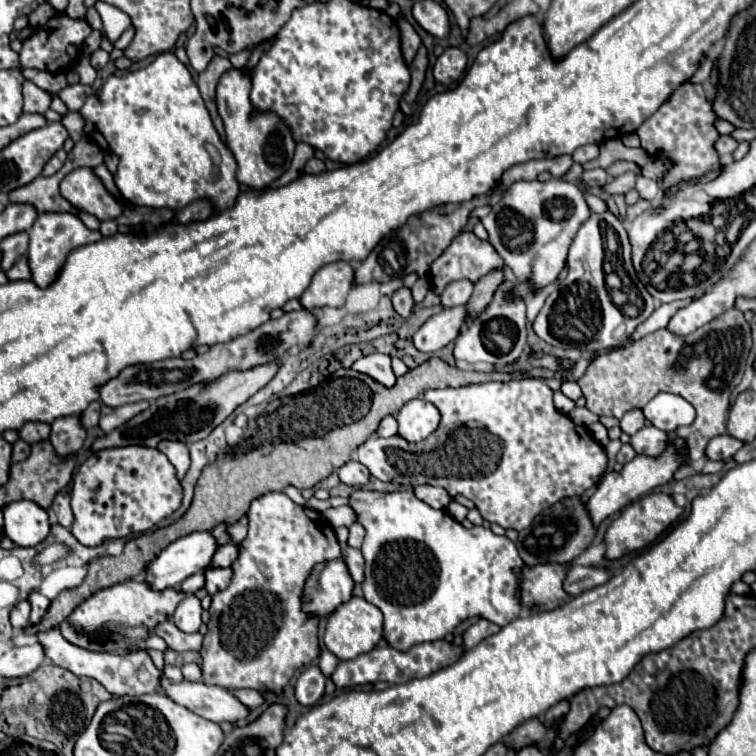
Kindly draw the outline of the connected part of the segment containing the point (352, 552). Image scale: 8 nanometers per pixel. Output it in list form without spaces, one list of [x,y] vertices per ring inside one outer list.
[[[348,547],[346,553],[344,553],[344,559],[346,559],[346,565],[350,569],[350,575],[356,583],[362,583],[364,581],[364,557],[358,549],[352,549]]]

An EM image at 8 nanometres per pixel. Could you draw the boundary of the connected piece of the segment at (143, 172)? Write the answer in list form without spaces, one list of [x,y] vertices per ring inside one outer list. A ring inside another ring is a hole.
[[[172,51],[160,53],[144,69],[130,71],[126,75],[110,75],[106,83],[86,99],[80,113],[86,121],[88,137],[96,141],[104,151],[112,151],[120,157],[114,183],[126,201],[146,207],[182,209],[194,199],[208,197],[214,201],[216,211],[234,205],[240,193],[240,185],[236,181],[236,159],[232,151],[222,143],[218,131],[214,129],[208,109],[204,107],[204,101],[200,97],[196,83],[192,81],[190,71],[176,59]],[[206,145],[214,145],[220,153],[218,179],[214,179],[214,161]]]

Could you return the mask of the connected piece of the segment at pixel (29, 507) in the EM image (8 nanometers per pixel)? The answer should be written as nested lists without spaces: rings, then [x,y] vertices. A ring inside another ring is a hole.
[[[32,501],[10,503],[4,511],[4,535],[18,547],[36,547],[50,531],[48,513]]]

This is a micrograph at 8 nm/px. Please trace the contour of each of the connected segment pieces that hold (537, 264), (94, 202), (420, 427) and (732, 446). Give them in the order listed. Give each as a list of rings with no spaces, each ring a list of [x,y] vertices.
[[[550,179],[546,183],[518,181],[508,187],[504,199],[500,199],[480,221],[488,231],[490,245],[500,253],[514,277],[532,283],[538,293],[554,283],[568,265],[568,247],[572,245],[580,223],[584,223],[590,213],[584,193],[574,183],[560,179]]]
[[[80,167],[68,173],[60,183],[60,195],[74,207],[96,215],[100,221],[116,219],[122,213],[118,201],[106,191],[90,167]]]
[[[422,399],[408,401],[398,413],[398,435],[406,441],[422,441],[428,435],[432,435],[432,431],[436,431],[438,425],[440,411],[436,409],[436,405]]]
[[[720,435],[720,437],[714,437],[708,447],[706,447],[706,457],[708,459],[730,459],[744,443],[740,439],[734,439],[730,435]]]

